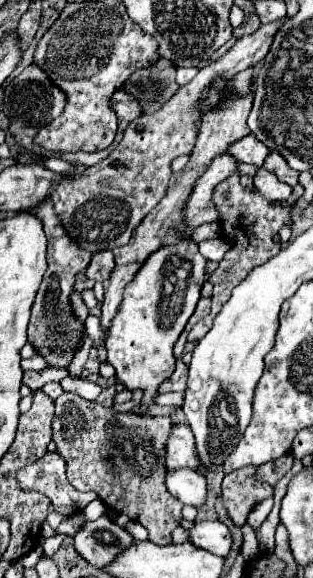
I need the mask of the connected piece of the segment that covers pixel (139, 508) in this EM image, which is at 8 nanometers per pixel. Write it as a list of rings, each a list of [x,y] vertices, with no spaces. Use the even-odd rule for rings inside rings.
[[[63,392],[55,400],[55,418],[53,418],[53,440],[57,442],[57,452],[67,462],[67,480],[77,490],[95,490],[99,498],[111,510],[119,514],[127,514],[131,520],[139,522],[147,528],[149,540],[153,544],[171,544],[171,532],[181,526],[181,504],[167,492],[165,486],[165,454],[167,454],[167,436],[171,434],[171,418],[169,416],[139,416],[133,412],[115,412],[113,408],[105,408],[95,402],[83,402],[75,392]],[[107,456],[115,456],[115,468],[105,464]]]

